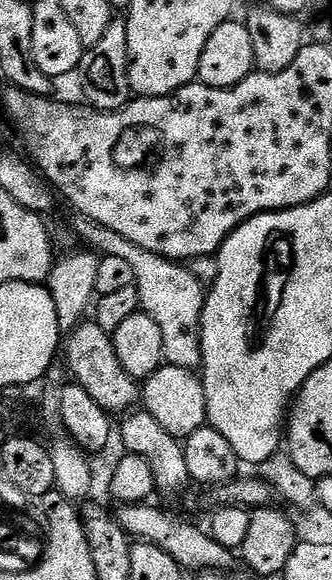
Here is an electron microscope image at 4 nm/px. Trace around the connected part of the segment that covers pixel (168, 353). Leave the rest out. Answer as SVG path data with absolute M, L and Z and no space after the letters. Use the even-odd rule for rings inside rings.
M73 212L69 224L77 231L77 236L85 244L98 248L101 256L123 258L135 270L135 287L141 299L140 311L155 318L155 323L163 333L163 354L165 364L174 364L180 368L194 370L201 367L201 312L205 308L206 289L215 282L219 274L219 266L212 256L204 256L192 261L193 272L188 272L184 263L168 260L159 254L151 254L151 250L143 250L143 246L135 246L135 242L127 242L123 234L115 234L115 230L107 230L107 226L99 226L82 212Z

